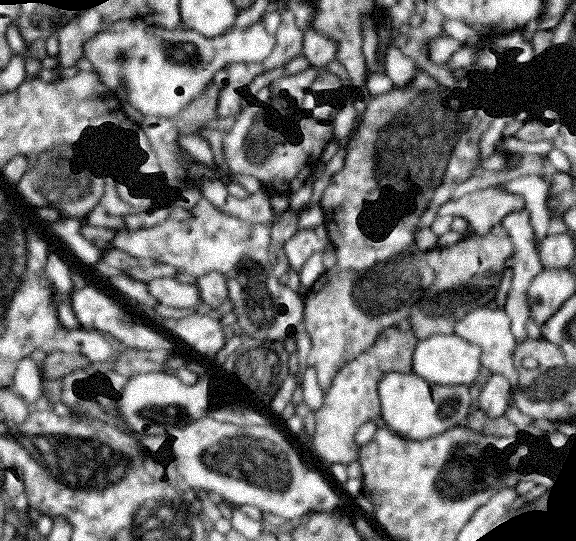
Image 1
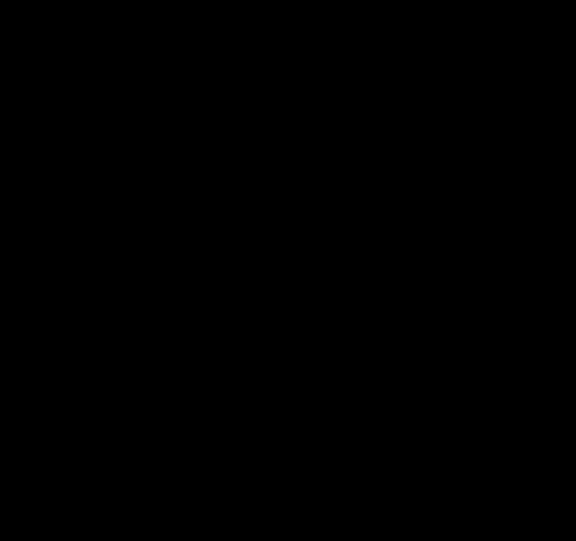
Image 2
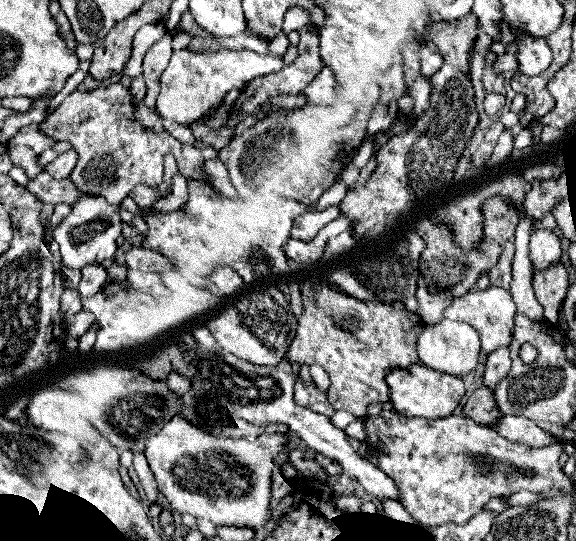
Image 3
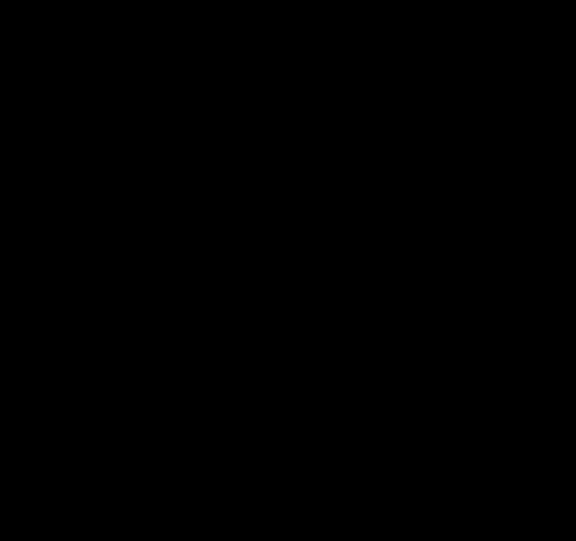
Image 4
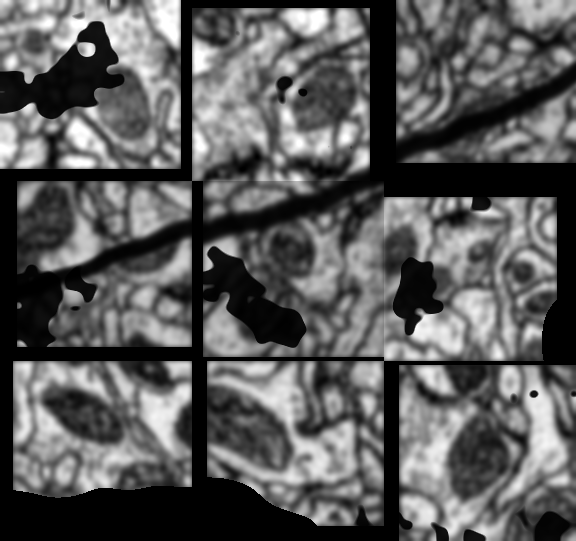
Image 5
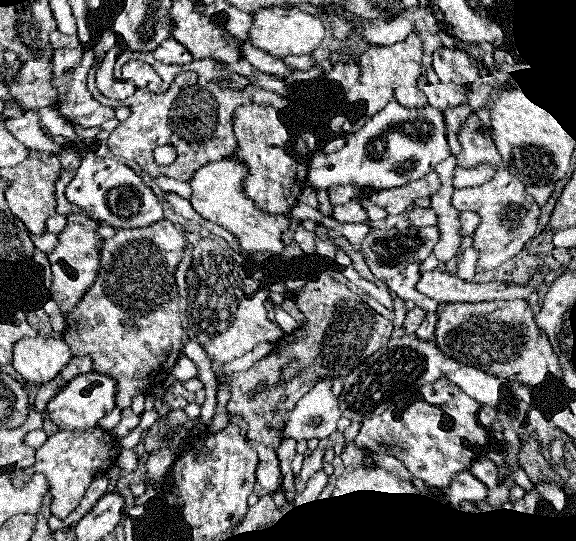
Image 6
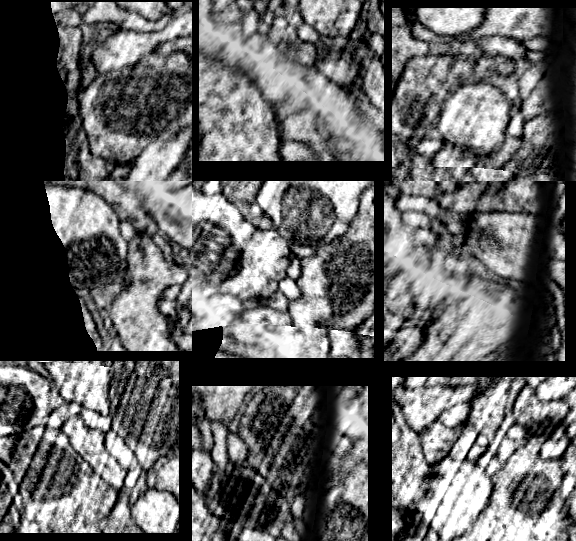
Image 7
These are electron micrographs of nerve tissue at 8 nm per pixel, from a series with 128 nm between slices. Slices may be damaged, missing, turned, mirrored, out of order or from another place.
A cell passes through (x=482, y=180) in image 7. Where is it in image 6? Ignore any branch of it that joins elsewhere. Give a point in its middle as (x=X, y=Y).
(x=265, y=64)

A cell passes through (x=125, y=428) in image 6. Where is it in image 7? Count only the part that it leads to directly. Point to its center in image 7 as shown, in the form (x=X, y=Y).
(x=305, y=55)

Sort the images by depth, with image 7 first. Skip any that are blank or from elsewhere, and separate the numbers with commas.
7, 6, 3, 1, 5

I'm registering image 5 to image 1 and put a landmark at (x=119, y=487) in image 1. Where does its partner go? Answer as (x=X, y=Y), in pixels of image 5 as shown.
(x=115, y=445)

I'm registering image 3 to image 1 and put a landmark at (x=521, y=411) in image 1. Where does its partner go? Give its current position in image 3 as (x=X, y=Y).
(x=517, y=411)

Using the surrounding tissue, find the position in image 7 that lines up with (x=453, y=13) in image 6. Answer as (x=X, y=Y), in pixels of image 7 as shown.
(x=257, y=275)

